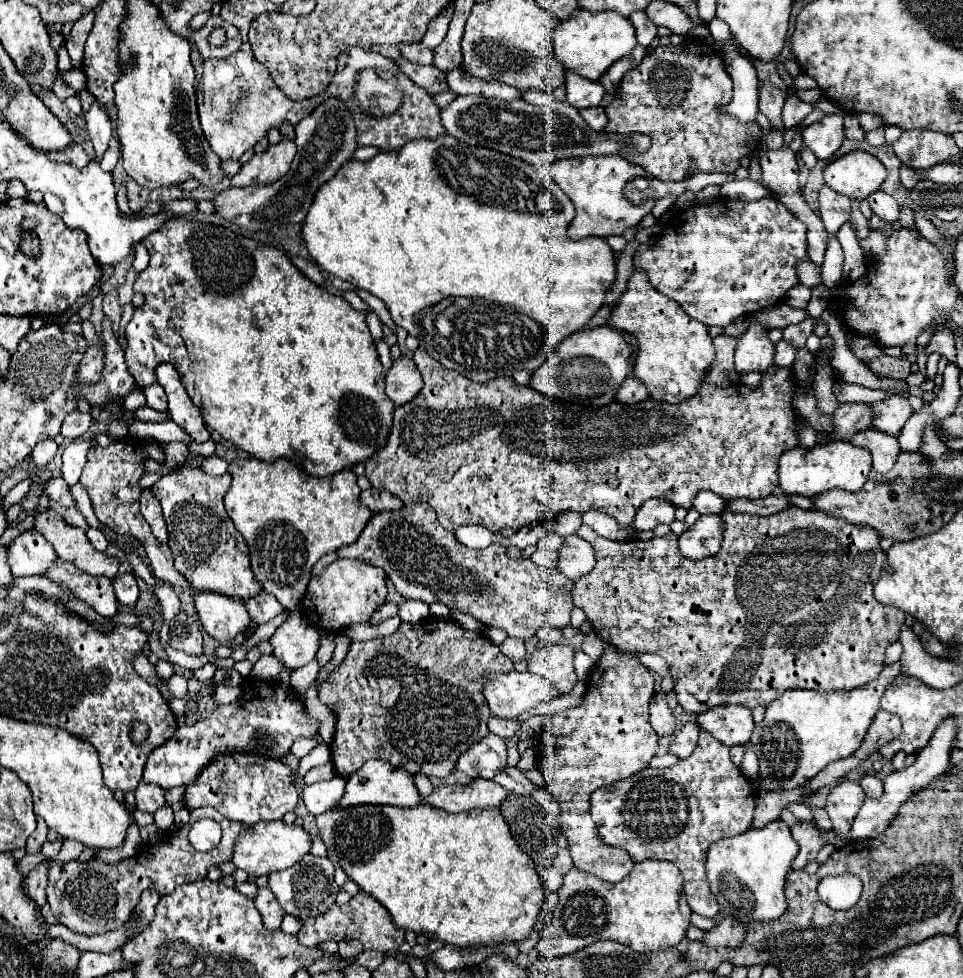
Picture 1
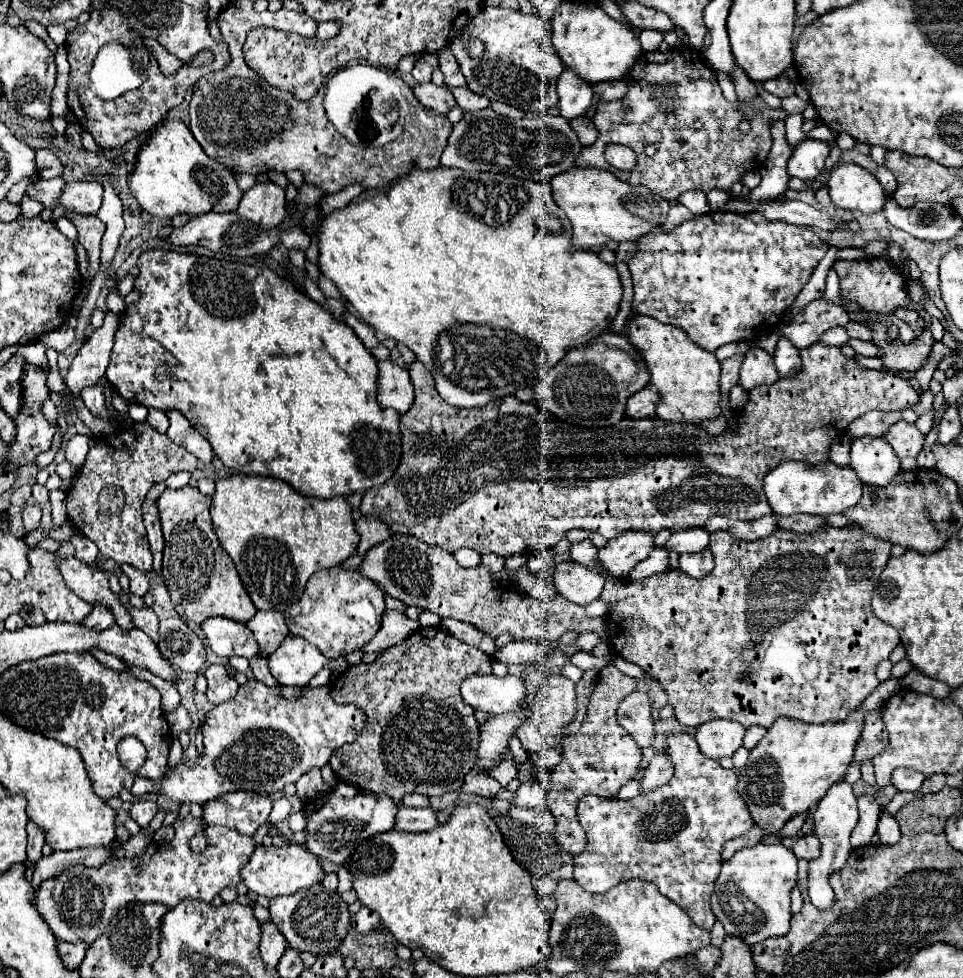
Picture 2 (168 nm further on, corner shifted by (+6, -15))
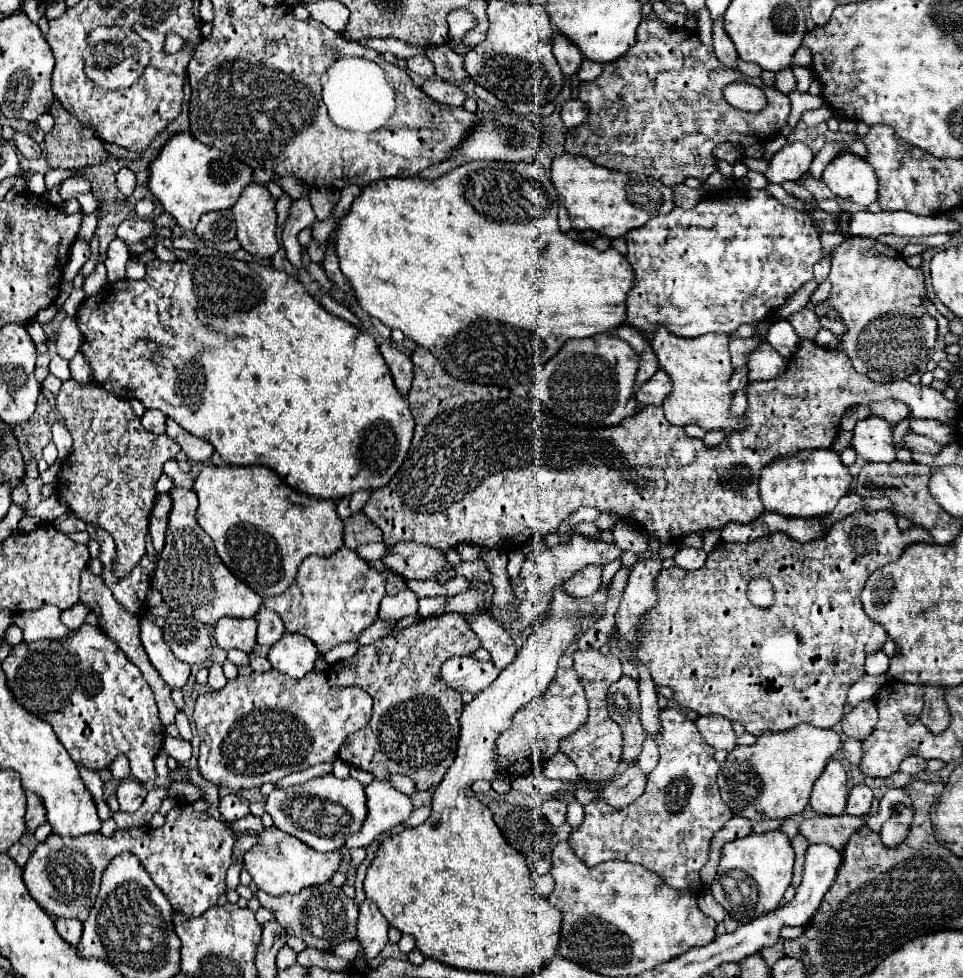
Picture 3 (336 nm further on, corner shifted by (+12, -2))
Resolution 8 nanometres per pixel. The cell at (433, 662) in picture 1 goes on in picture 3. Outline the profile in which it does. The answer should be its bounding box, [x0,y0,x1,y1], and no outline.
[328,613,480,791]

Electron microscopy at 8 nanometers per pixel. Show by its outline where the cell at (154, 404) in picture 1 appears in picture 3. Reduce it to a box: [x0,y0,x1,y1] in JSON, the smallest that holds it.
[142,409,166,435]

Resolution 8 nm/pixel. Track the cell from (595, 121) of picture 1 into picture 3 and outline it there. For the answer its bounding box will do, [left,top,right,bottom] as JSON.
[562,99,588,129]

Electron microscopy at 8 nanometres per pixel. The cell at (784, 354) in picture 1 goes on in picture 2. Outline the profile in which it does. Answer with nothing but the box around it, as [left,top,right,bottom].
[774,338,802,378]

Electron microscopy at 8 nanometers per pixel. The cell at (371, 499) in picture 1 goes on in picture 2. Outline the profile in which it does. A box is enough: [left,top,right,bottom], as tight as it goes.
[356,516,390,554]

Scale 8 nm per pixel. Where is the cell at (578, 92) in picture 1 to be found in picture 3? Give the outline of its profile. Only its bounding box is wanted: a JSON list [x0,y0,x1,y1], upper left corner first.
[552,29,582,75]

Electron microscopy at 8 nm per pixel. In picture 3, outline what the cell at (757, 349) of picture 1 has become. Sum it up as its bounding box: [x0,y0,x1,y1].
[748,343,788,381]

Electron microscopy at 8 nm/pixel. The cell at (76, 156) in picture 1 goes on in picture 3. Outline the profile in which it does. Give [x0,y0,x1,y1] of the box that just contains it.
[14,133,42,159]

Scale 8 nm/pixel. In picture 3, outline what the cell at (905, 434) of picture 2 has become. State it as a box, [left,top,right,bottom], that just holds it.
[904,431,944,455]

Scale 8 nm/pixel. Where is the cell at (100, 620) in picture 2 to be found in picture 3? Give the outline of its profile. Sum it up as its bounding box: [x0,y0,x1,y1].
[62,603,88,631]

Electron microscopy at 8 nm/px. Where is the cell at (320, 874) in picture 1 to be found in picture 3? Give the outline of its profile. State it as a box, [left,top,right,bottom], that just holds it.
[256,881,358,951]

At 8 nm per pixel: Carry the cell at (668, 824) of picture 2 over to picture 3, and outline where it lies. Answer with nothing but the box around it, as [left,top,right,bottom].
[568,709,732,893]

